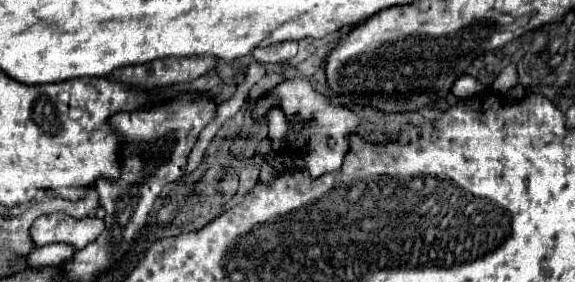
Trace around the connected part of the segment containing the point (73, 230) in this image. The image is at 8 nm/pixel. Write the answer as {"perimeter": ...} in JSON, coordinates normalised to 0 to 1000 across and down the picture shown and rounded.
{"perimeter":[[[87,755],[66,770],[52,805],[56,855],[73,876],[87,862],[122,862],[132,883],[146,883],[181,812],[181,784],[167,770],[125,777],[115,755]]]}

